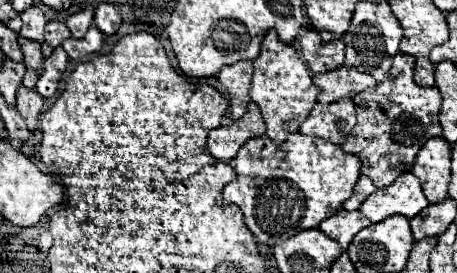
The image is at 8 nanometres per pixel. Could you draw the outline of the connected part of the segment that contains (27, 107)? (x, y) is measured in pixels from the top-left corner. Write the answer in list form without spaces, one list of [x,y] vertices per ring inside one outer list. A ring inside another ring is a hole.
[[[20,86],[18,88],[18,94],[16,94],[16,110],[22,114],[22,118],[26,120],[26,126],[30,130],[36,130],[38,116],[42,112],[42,106],[44,106],[44,98],[36,90],[30,90],[26,86]]]

